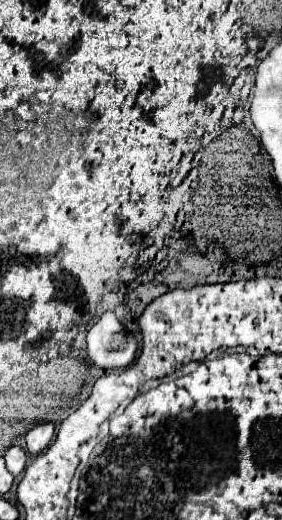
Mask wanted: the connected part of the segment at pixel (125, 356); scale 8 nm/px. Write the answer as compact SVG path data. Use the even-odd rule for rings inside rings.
M95 324L87 334L87 354L97 368L117 370L133 362L137 340L117 324Z

